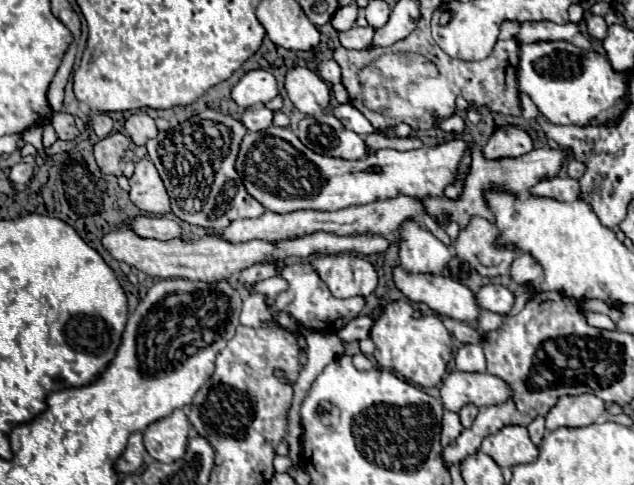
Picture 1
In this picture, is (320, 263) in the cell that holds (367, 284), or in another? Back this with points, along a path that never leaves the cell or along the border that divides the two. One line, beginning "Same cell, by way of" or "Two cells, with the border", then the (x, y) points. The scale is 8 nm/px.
Same cell, by way of (369, 272), (356, 262)

